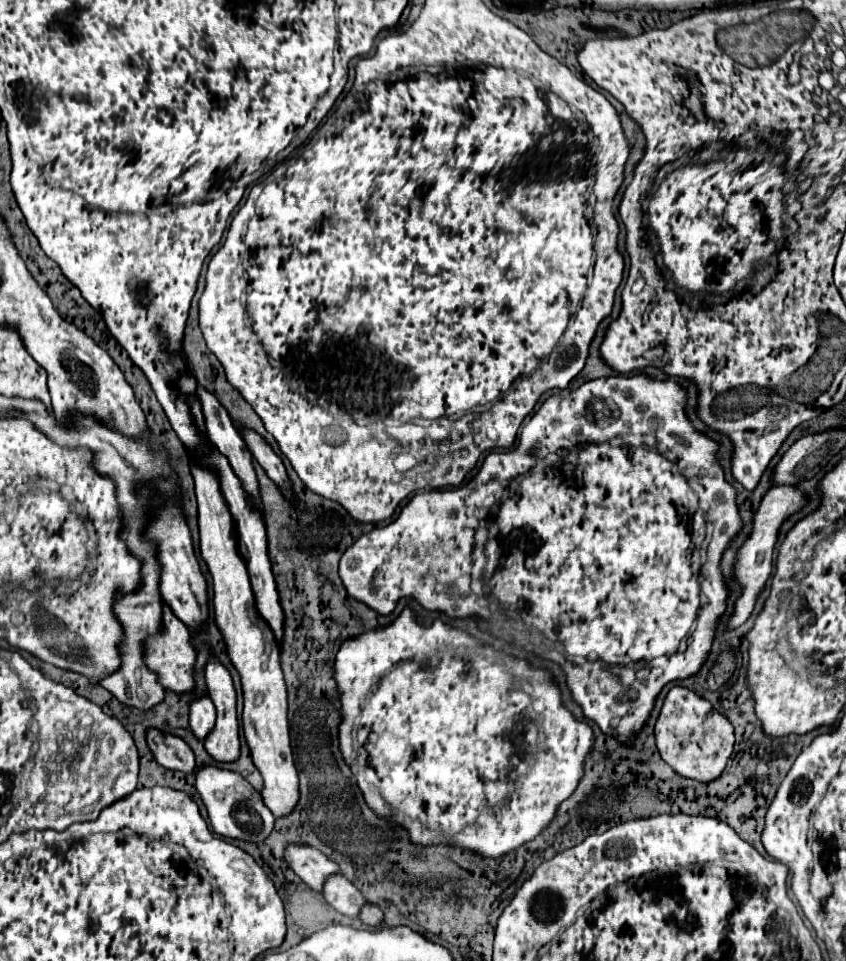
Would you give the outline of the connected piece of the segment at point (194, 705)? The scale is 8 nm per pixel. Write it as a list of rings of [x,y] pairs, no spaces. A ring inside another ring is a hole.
[[[204,694],[204,696],[200,696],[200,698],[194,696],[188,706],[190,706],[190,730],[192,730],[200,740],[204,740],[206,734],[212,730],[214,720],[216,720],[214,704],[212,704],[212,700]]]

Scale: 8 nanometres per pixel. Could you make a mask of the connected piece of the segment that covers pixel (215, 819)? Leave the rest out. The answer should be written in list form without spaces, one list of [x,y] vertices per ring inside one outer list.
[[[204,764],[194,770],[194,786],[208,810],[210,824],[216,834],[250,842],[262,842],[270,834],[274,826],[274,814],[270,808],[266,808],[262,794],[254,790],[250,782],[246,782],[238,772]]]

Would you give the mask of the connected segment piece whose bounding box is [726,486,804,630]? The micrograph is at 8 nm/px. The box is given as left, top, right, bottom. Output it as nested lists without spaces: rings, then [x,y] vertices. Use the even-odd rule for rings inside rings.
[[[776,486],[776,488],[770,488],[766,492],[766,496],[760,500],[754,516],[752,516],[752,530],[750,534],[744,538],[742,546],[738,548],[736,552],[736,560],[734,560],[734,580],[738,582],[740,586],[740,596],[736,598],[734,602],[734,612],[728,620],[728,626],[726,630],[732,630],[732,628],[738,628],[740,624],[744,624],[748,620],[748,616],[752,614],[754,610],[754,602],[756,602],[756,596],[758,592],[762,590],[766,578],[770,576],[772,572],[772,550],[774,550],[774,542],[776,542],[776,534],[778,534],[778,528],[782,524],[782,520],[800,510],[800,506],[804,504],[804,494],[800,490],[796,490],[794,486]]]

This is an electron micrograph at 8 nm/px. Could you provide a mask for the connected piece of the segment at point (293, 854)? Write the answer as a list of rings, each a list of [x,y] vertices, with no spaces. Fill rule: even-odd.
[[[288,844],[284,856],[286,856],[288,868],[316,892],[322,890],[322,884],[330,874],[340,872],[334,860],[330,860],[328,856],[322,856],[322,852],[318,852],[316,848],[310,848],[308,844],[304,846]]]

